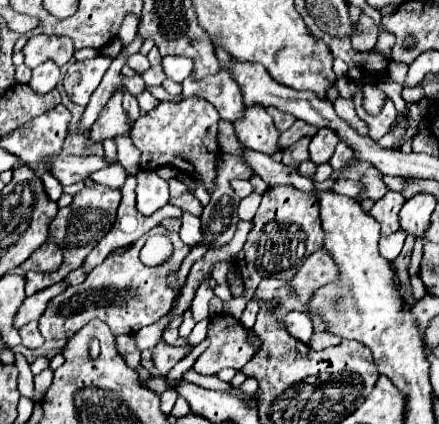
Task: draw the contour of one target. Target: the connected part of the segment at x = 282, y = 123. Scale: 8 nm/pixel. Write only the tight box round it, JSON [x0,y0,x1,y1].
[266,109,296,131]

